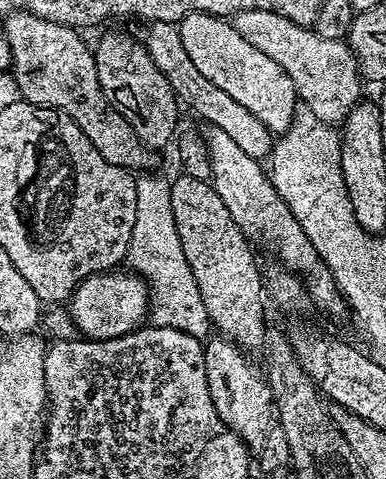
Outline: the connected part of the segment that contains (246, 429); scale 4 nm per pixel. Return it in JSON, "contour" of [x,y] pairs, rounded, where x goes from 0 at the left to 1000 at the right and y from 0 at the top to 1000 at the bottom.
{"contour":[[[552,699],[528,714],[536,816],[557,841],[567,875],[650,942],[674,942],[692,908],[712,891],[712,848],[697,795],[674,768],[645,756],[648,739],[622,729],[606,712],[570,699]]]}

